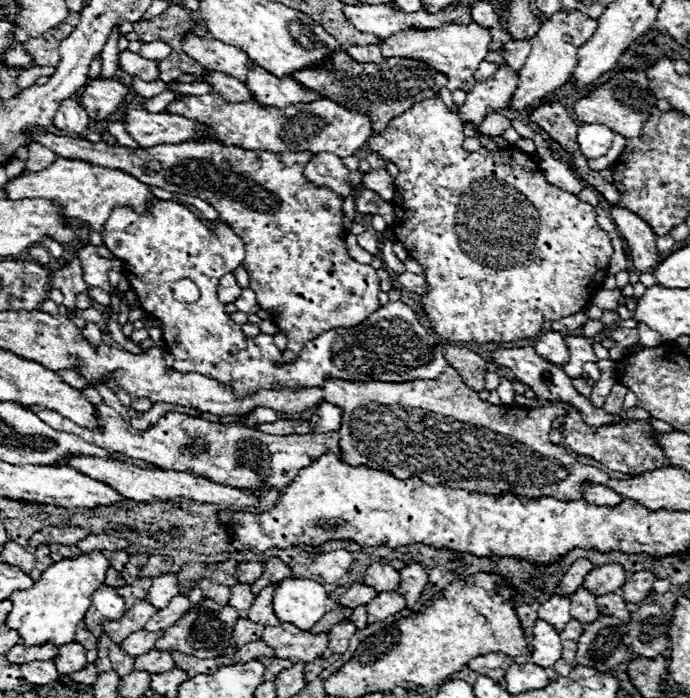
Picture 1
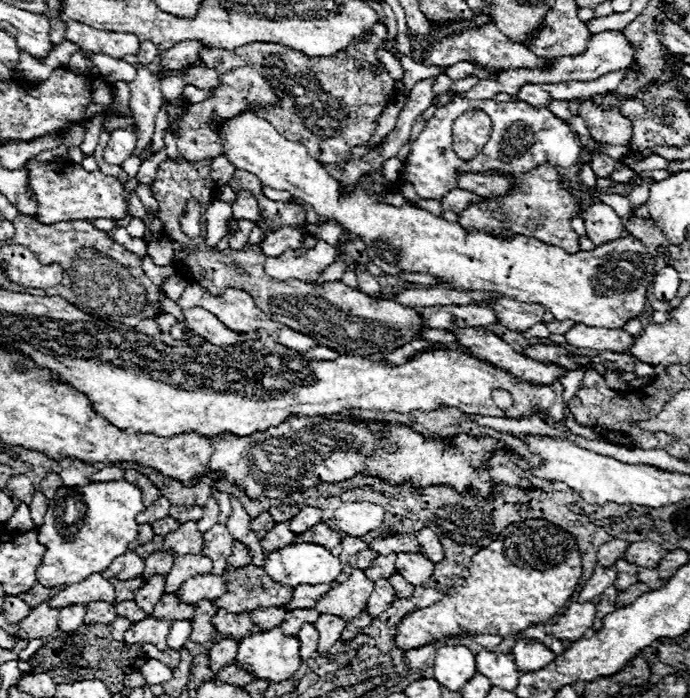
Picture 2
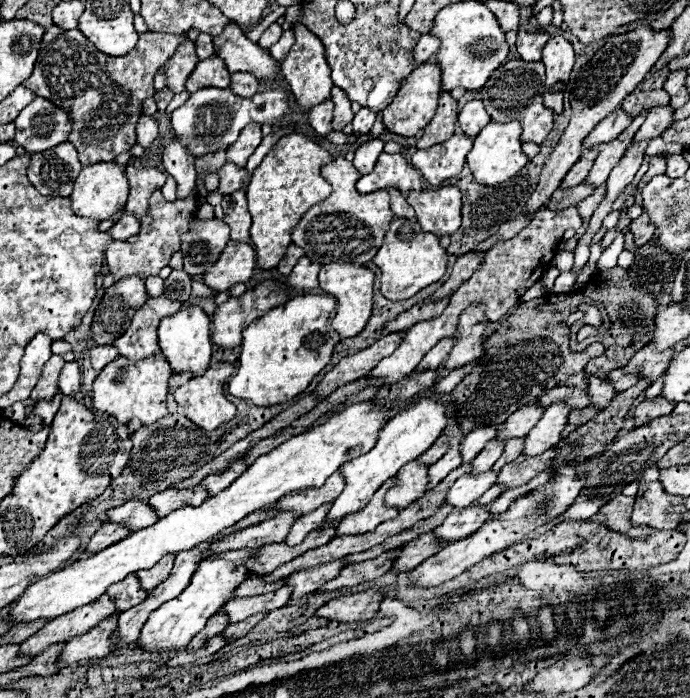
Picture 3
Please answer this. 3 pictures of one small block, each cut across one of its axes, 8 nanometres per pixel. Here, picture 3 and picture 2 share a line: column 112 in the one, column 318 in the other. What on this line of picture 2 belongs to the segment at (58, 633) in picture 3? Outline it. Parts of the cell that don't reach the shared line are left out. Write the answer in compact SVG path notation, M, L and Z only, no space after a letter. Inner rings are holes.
M354 568L350 578L330 592L326 592L318 604L316 610L320 614L334 614L334 616L346 616L346 618L356 618L368 600L368 596L374 592L374 582L368 580L364 570Z

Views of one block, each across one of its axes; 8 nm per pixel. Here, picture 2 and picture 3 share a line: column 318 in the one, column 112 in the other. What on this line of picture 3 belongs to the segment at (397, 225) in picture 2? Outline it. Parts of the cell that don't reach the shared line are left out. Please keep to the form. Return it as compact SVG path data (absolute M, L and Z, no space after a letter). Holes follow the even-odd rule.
M96 162L96 164L84 166L80 176L74 182L74 192L70 194L74 214L90 220L106 220L114 216L120 208L124 208L126 198L128 198L126 174L124 174L124 168L116 166L114 162Z

